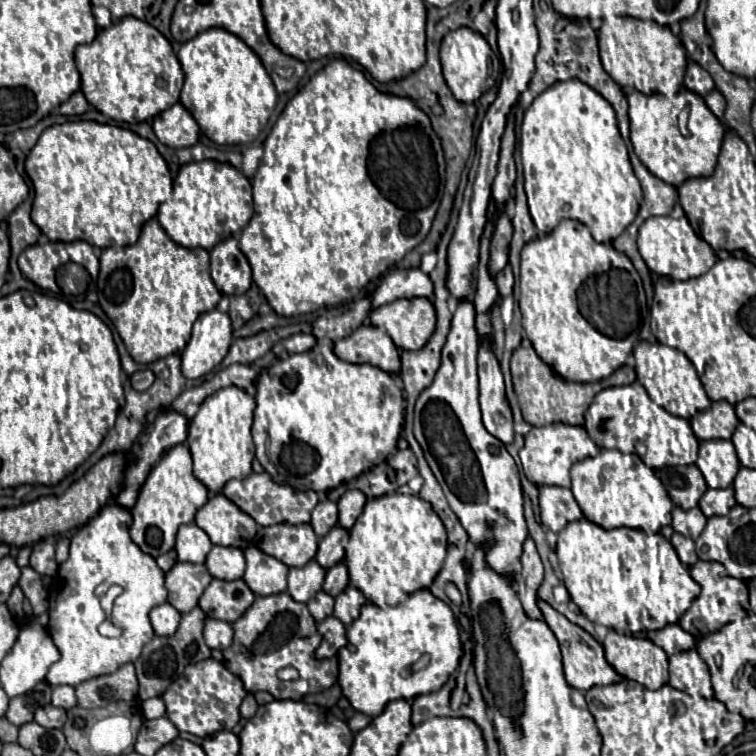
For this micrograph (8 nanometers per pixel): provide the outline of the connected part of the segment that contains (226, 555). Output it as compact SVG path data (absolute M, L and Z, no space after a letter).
M212 546L206 556L206 568L212 578L218 580L238 580L244 576L246 560L240 548L226 548L226 546Z

